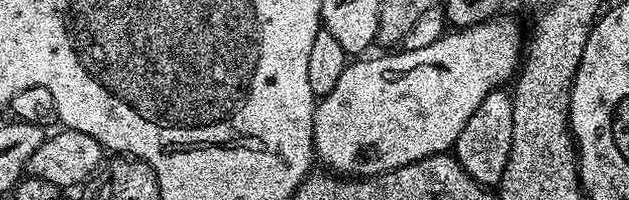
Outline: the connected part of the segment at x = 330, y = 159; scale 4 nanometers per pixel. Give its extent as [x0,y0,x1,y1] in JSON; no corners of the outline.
[313,18,523,177]

